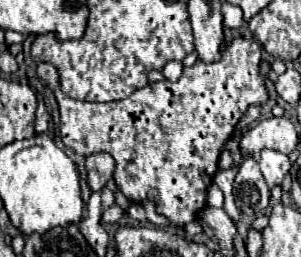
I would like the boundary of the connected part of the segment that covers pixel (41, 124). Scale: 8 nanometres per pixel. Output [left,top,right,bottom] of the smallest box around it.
[36,103,48,133]

